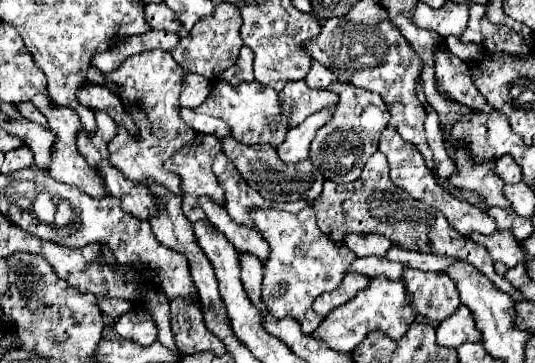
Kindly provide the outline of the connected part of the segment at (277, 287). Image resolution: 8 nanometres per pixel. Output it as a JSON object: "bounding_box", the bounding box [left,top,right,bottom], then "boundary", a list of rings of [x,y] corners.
{"bounding_box":[252,204,356,336],"boundary":[[[310,204],[298,214],[274,208],[254,208],[252,222],[270,246],[268,260],[264,262],[262,282],[262,300],[268,312],[272,312],[276,318],[296,318],[304,328],[304,334],[310,336],[322,322],[322,316],[316,316],[312,310],[314,298],[338,288],[346,268],[356,258],[356,254],[344,246],[338,246],[334,240],[320,232],[316,226],[314,208]]]}

